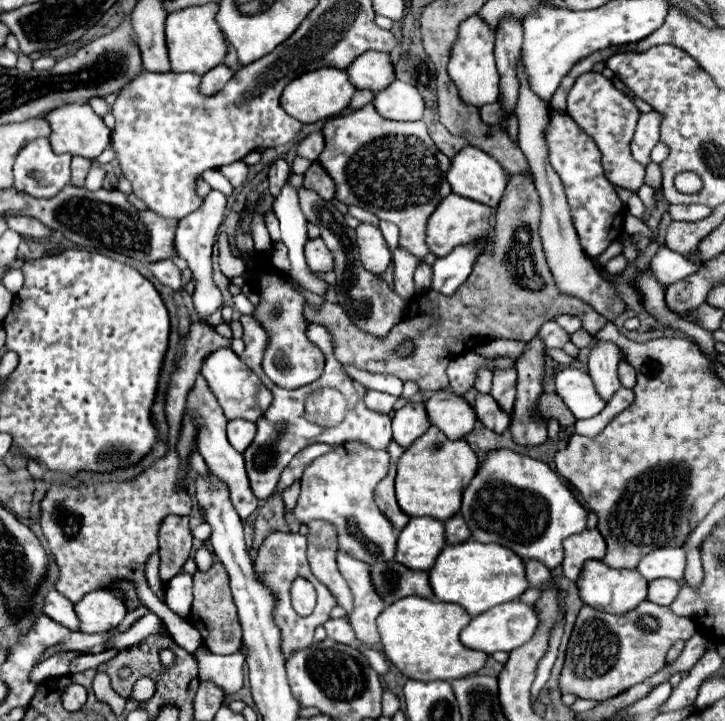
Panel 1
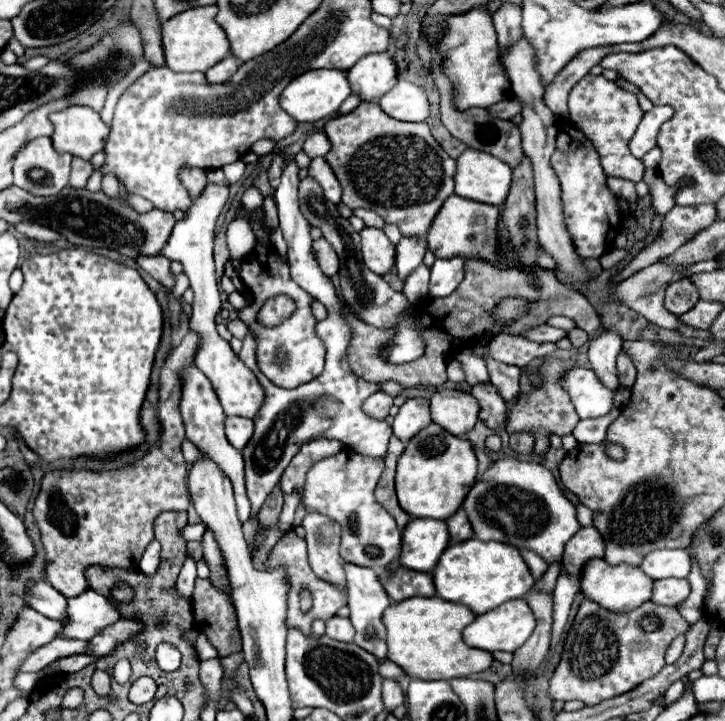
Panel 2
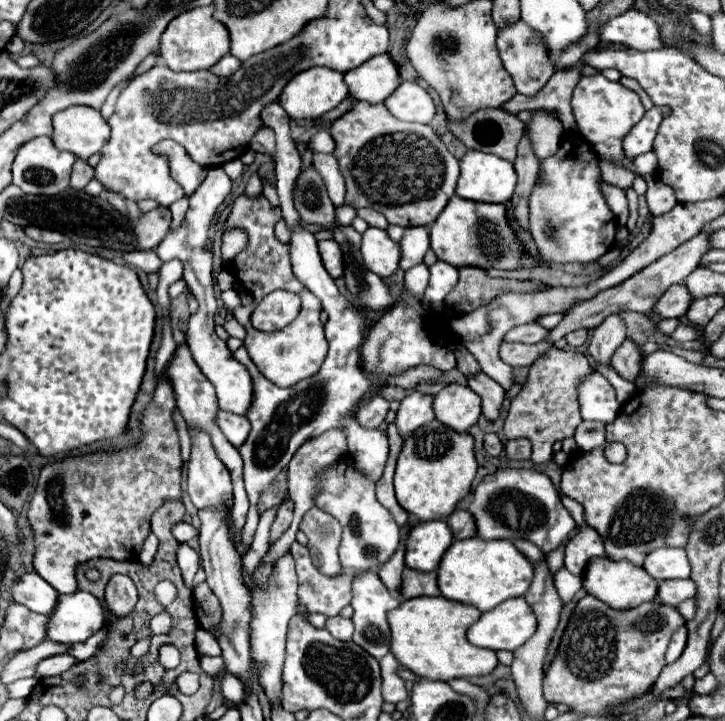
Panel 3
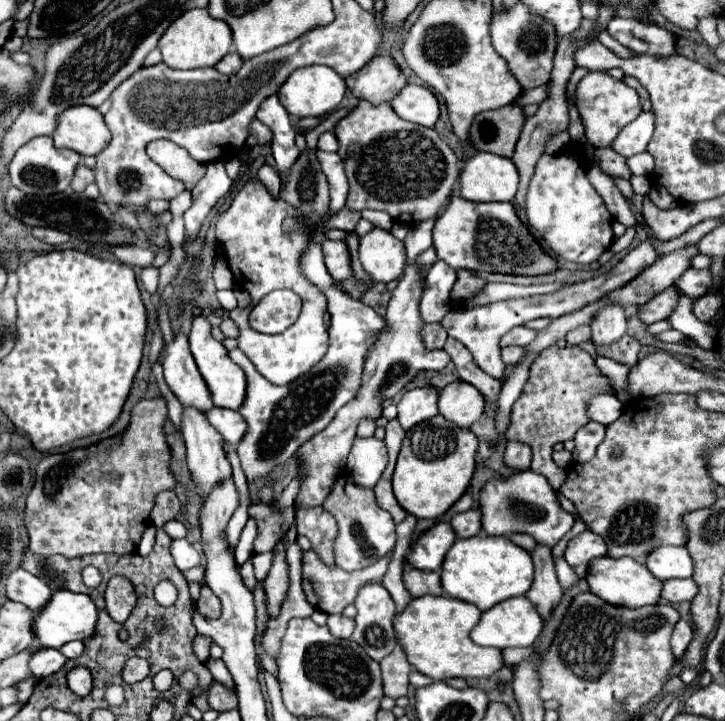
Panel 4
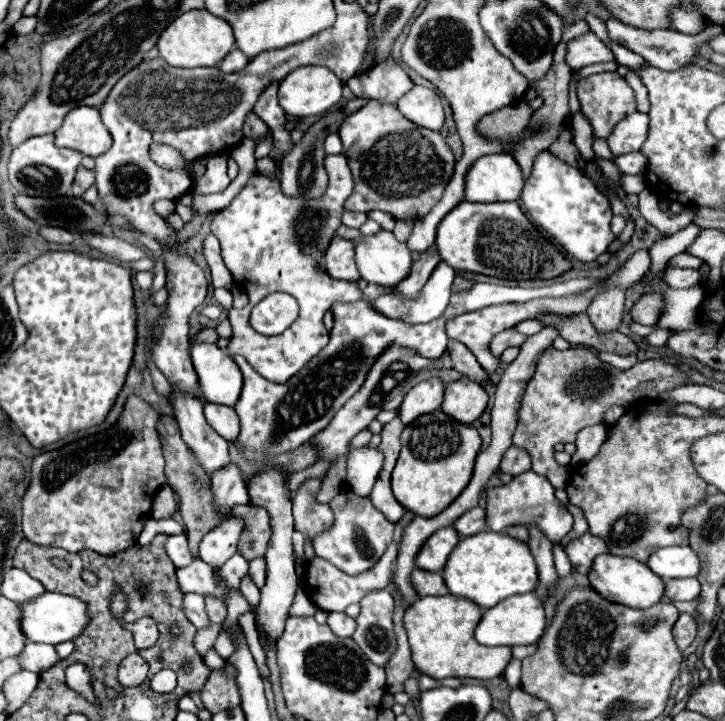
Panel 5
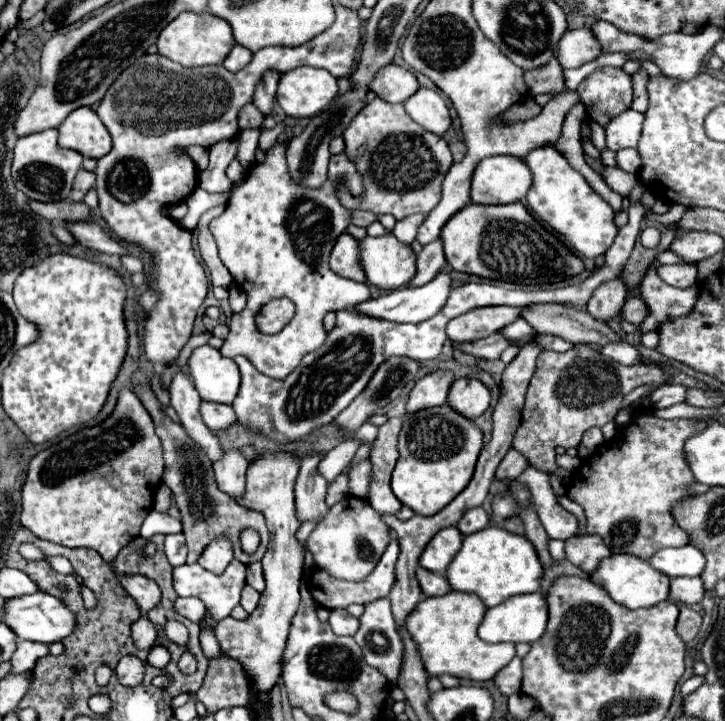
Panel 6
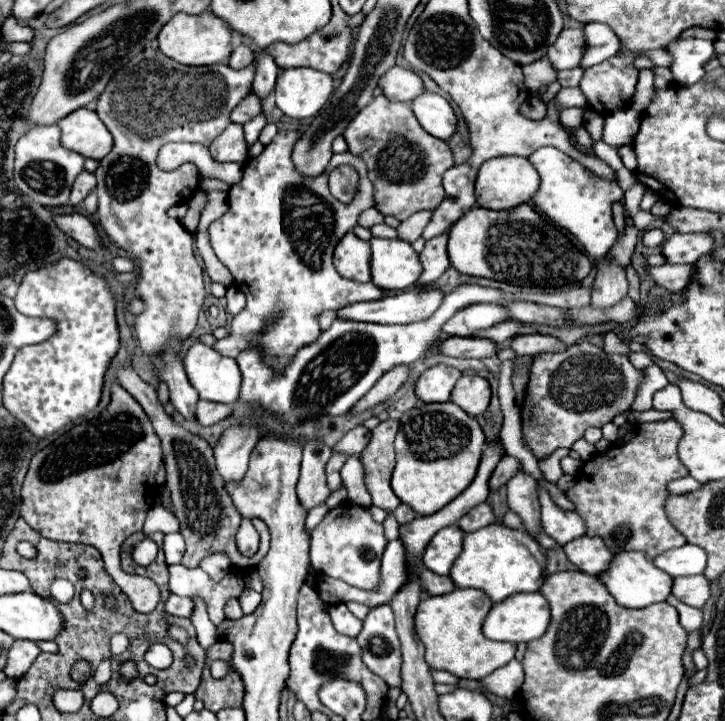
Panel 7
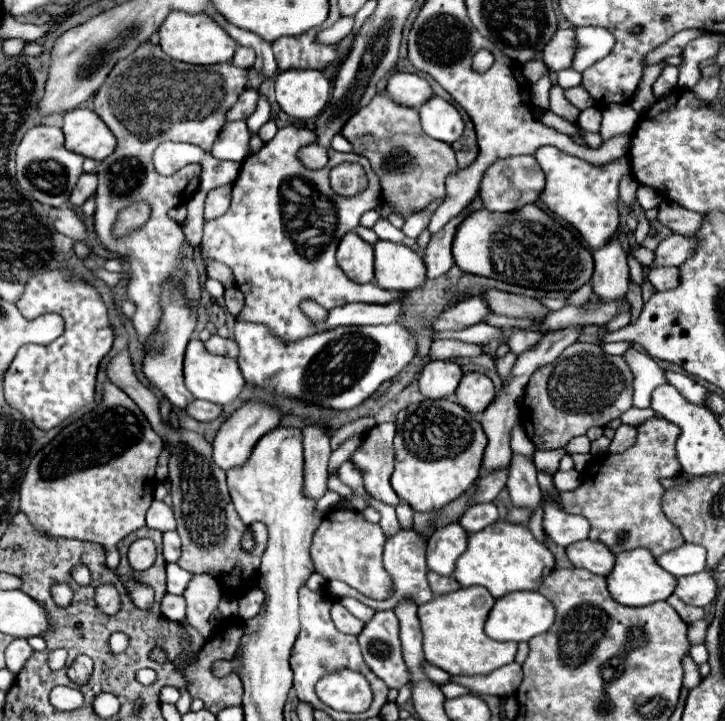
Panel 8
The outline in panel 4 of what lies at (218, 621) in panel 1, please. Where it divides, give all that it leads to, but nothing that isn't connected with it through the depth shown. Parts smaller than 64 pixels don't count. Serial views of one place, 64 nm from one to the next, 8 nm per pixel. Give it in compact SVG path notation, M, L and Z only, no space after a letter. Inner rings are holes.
M204 586L200 590L200 598L198 598L198 612L206 618L218 618L220 616L220 600L218 596L208 588Z

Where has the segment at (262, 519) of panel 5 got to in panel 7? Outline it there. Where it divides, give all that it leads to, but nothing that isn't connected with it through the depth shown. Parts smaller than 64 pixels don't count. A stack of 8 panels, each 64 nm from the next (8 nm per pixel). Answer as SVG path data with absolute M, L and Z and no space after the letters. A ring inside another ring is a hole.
M132 366L122 368L116 374L116 378L118 378L120 386L124 386L138 400L138 404L144 408L144 412L148 414L148 418L150 418L150 422L154 426L154 432L162 440L164 466L166 466L166 486L170 488L170 492L174 496L172 502L174 502L174 508L176 508L176 518L180 520L180 534L186 540L186 554L182 558L182 564L188 566L188 568L194 568L210 552L224 550L224 552L228 552L228 556L232 560L232 566L236 566L240 570L250 570L250 568L258 566L260 560L264 558L264 554L268 552L268 544L270 544L268 528L266 528L266 524L262 520L254 520L254 528L260 532L260 548L258 548L258 552L252 558L242 556L238 552L238 548L236 548L236 532L238 532L238 526L242 522L242 516L236 510L232 498L228 496L228 492L224 488L224 482L220 480L220 476L216 472L212 446L204 438L188 432L180 424L176 424L164 412L164 408L162 408L162 404L158 400L156 388L146 384L132 370Z

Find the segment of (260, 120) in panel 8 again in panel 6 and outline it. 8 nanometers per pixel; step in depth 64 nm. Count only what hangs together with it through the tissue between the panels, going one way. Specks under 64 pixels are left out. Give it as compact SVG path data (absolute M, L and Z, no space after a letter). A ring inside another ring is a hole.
M242 130L240 132L236 160L242 164L244 174L254 164L254 154L256 154L256 148L258 148L258 136L260 136L258 130Z

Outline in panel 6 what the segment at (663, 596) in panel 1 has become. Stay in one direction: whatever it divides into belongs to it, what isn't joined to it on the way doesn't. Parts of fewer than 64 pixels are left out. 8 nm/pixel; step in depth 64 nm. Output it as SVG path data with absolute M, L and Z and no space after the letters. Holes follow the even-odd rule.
M698 576L670 580L670 600L694 604L694 602L700 602L702 596L704 596L704 586L702 586L702 580Z

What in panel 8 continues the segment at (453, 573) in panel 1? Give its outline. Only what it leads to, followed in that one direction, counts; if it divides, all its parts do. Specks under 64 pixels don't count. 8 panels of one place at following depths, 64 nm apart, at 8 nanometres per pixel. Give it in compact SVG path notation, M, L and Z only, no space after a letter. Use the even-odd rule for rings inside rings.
M502 520L468 536L468 548L456 562L454 578L460 586L484 586L498 600L508 592L538 590L544 570L554 570L554 556L550 550L538 542L526 526Z

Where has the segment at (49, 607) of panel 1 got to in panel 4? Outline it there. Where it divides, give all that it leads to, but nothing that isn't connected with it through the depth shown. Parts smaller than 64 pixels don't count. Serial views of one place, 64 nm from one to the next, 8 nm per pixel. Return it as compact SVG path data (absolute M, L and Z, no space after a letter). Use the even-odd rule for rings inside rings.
M18 568L12 572L6 584L6 594L10 600L28 606L34 612L40 612L52 598L52 588L38 576Z

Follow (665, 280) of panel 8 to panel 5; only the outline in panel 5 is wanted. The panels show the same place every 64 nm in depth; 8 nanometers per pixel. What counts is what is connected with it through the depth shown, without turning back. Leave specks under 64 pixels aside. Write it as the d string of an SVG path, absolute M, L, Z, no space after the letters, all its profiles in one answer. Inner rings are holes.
M670 268L664 278L672 288L692 288L692 286L700 284L702 272L700 270L688 270L688 268Z

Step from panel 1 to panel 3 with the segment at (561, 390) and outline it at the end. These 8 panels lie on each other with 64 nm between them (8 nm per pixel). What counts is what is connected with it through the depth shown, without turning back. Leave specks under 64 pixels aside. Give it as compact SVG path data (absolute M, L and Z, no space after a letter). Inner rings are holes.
M598 370L578 380L576 392L584 420L600 420L608 424L618 416L620 404L616 400L616 392Z

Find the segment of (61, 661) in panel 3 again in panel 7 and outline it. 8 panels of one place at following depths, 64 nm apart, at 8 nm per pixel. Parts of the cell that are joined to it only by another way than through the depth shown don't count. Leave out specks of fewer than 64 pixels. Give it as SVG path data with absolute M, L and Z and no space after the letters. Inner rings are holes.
M16 640L8 652L8 664L4 668L4 674L8 678L20 678L28 672L32 662L42 650L38 648L36 642L30 640Z

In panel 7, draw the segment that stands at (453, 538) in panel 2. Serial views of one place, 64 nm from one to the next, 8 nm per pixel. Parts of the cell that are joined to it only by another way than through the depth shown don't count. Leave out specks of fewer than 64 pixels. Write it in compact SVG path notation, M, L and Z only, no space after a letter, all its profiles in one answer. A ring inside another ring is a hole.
M478 504L478 506L472 508L466 516L460 518L458 526L468 534L468 532L480 530L480 528L492 524L492 522L494 522L494 514L492 514L490 506L488 506L488 504Z

